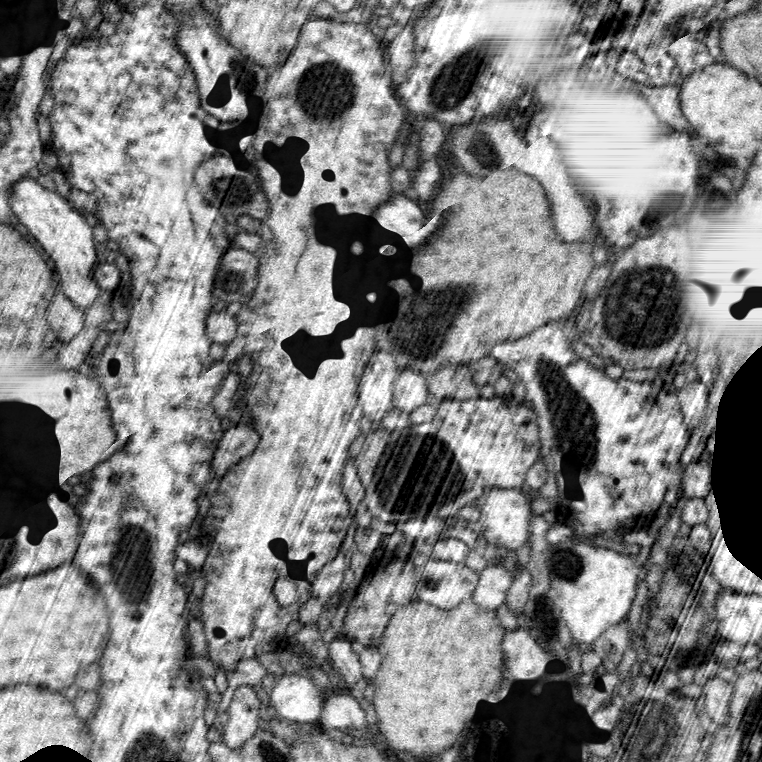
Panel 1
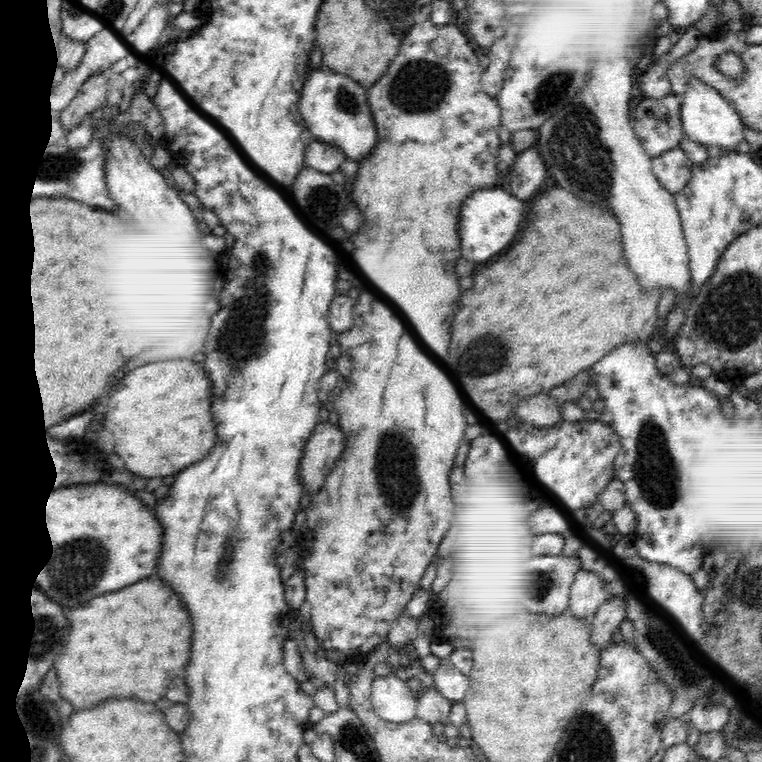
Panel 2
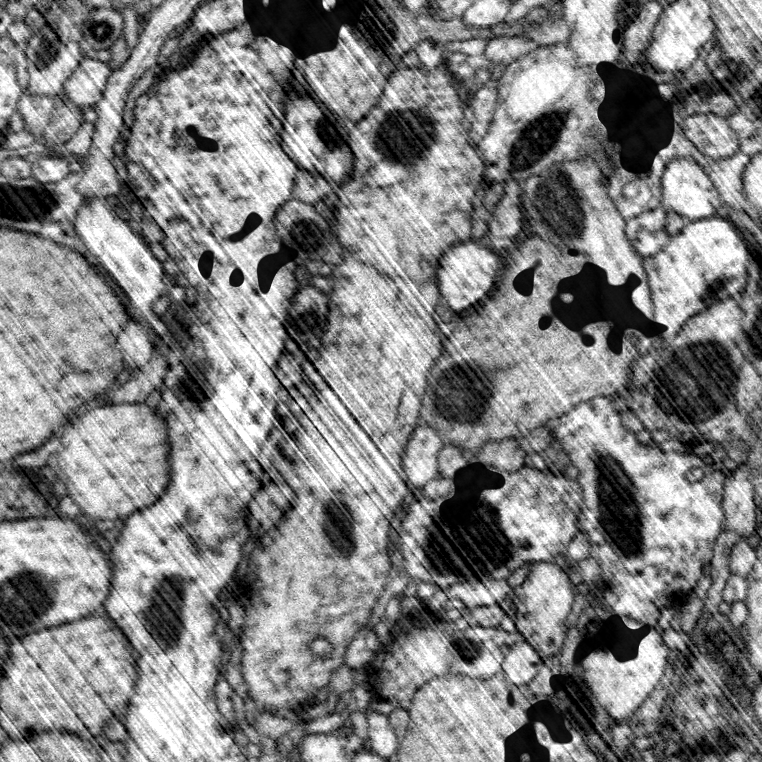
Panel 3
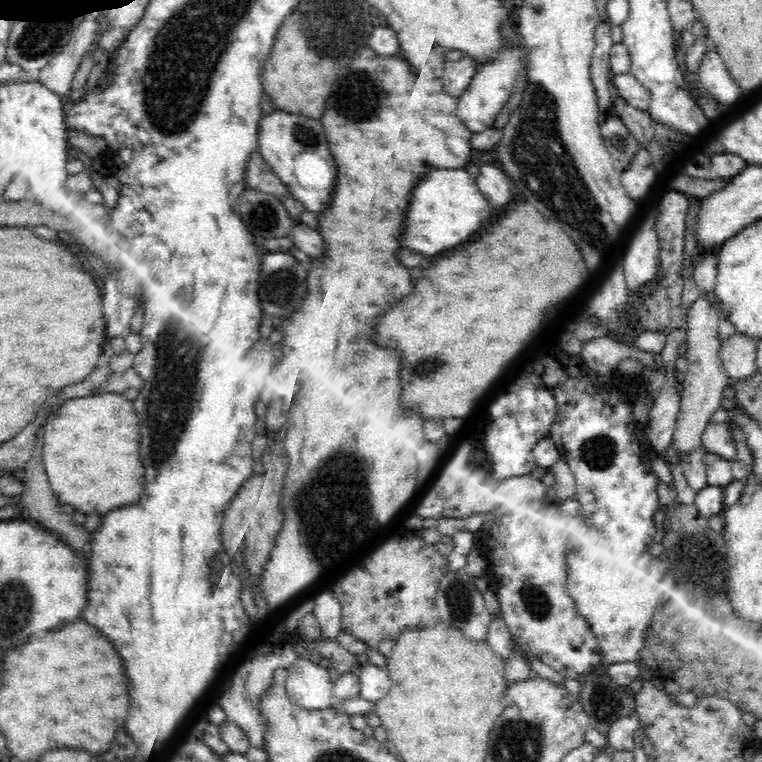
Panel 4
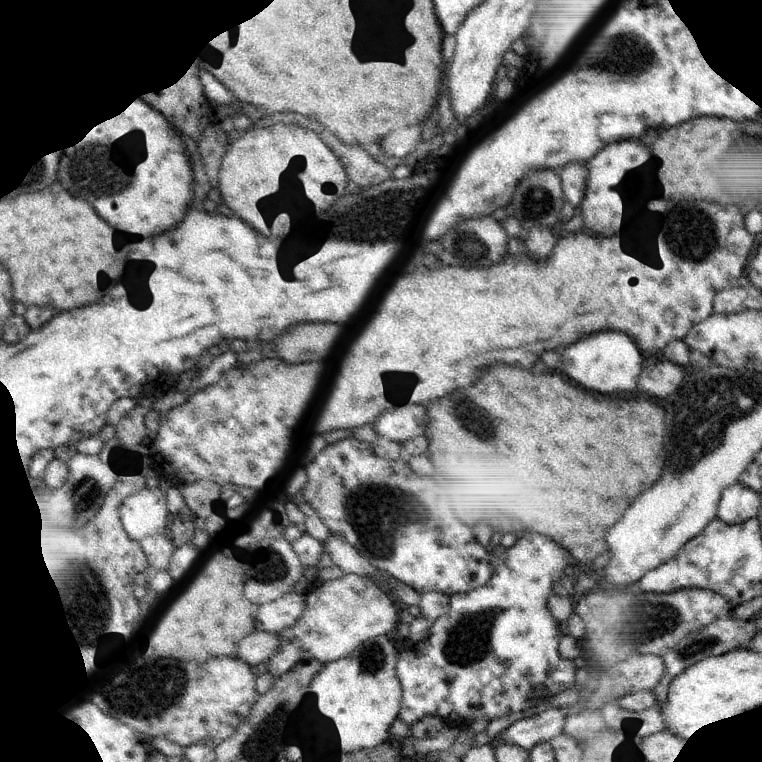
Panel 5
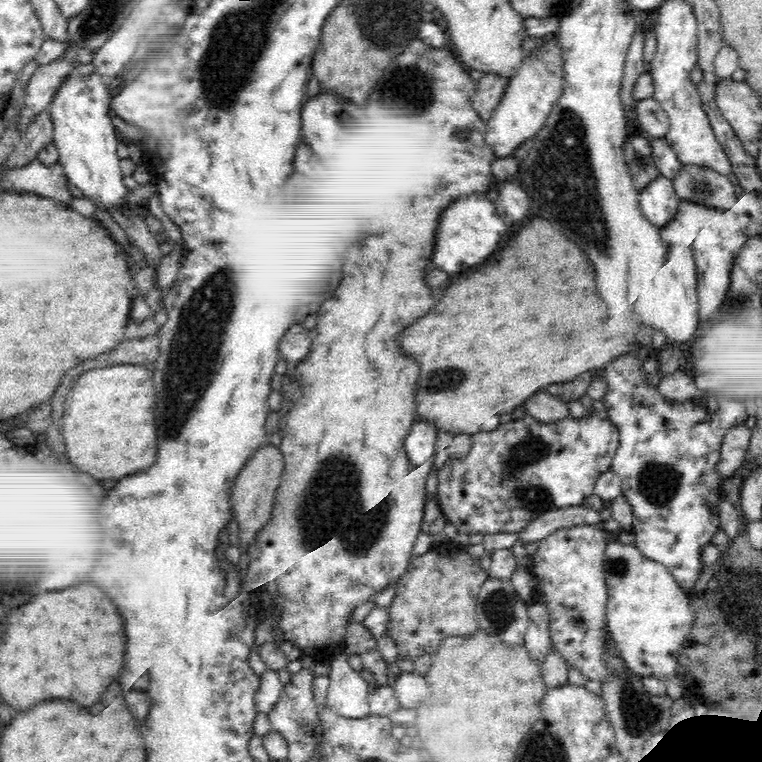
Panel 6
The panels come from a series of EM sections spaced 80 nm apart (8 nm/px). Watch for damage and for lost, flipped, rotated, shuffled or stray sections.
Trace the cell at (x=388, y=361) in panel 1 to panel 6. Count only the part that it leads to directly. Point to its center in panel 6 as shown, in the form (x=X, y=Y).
(x=420, y=444)

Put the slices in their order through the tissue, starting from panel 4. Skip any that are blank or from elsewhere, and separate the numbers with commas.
4, 6, 5, 2, 3, 1

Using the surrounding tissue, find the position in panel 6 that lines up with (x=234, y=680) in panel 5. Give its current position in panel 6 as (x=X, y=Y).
(x=571, y=695)

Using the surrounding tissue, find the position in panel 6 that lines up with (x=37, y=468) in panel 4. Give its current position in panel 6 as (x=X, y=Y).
(x=54, y=435)

